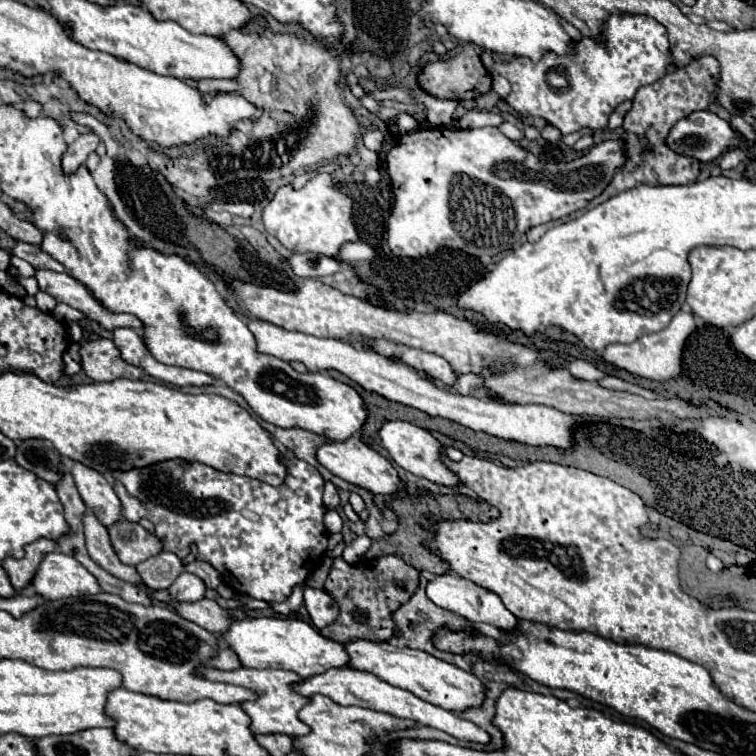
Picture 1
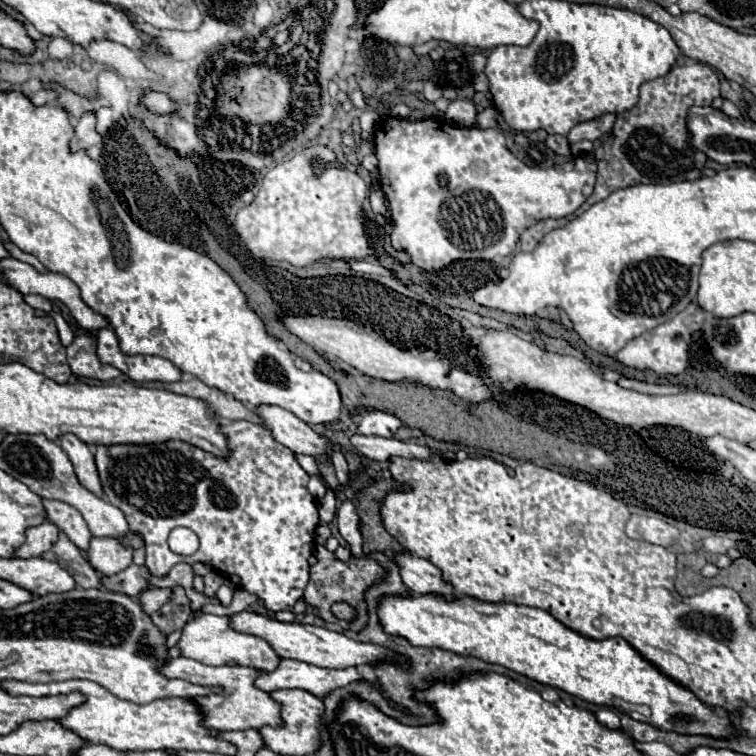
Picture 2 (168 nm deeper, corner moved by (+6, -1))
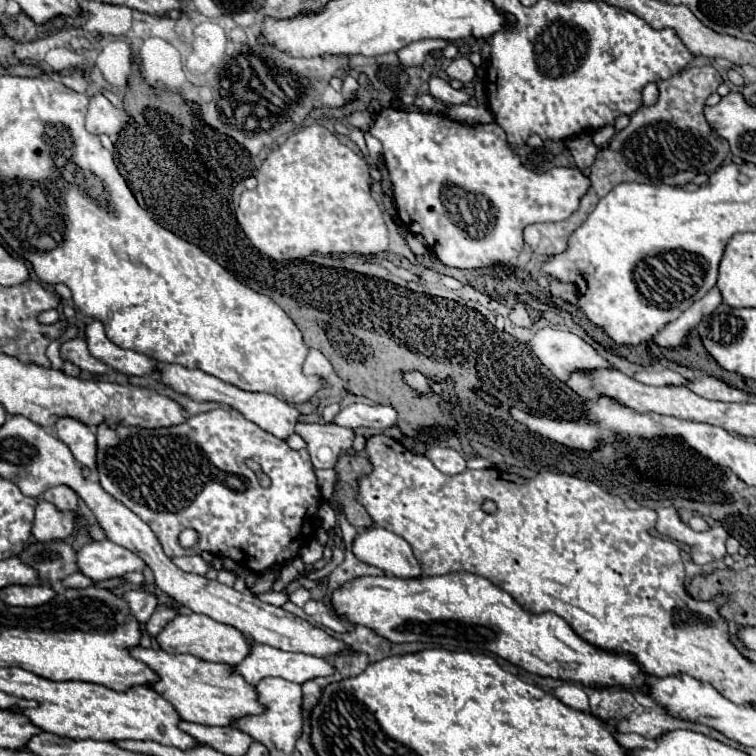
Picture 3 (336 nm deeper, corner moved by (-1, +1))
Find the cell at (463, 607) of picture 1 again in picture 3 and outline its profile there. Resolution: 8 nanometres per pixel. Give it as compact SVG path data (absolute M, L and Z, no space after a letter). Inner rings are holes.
M371 527L355 537L353 553L357 559L383 569L387 575L401 579L417 579L423 575L421 561L415 557L411 545L381 527Z

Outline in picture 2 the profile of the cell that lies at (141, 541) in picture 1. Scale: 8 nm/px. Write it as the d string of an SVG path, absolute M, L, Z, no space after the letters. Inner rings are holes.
M92 537L88 547L88 561L94 571L100 575L116 575L124 571L128 565L132 565L132 549L120 545L114 539L100 539Z

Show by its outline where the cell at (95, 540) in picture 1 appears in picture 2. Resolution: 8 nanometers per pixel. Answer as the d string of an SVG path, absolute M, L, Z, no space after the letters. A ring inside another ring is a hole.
M44 499L44 509L48 519L68 535L68 539L82 551L88 549L88 543L92 539L92 533L84 521L84 517L68 503L56 501L56 499Z

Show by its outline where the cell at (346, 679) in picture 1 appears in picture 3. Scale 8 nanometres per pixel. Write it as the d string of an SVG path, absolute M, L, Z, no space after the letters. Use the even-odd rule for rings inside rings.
M255 643L251 647L251 653L235 667L235 671L243 675L251 685L257 685L265 677L281 677L285 681L303 685L311 679L333 675L335 667L333 663L329 663L329 659L305 653L277 651L275 647Z

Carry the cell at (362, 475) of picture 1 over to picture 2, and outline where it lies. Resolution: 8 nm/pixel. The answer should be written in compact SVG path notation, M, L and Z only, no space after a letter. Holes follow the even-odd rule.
M258 405L256 415L262 419L264 429L270 429L272 437L294 453L306 453L326 459L324 453L332 453L330 441L314 433L302 419L278 405Z

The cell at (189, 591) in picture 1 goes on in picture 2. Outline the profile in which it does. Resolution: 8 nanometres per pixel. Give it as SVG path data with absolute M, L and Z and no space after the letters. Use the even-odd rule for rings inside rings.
M148 587L140 593L140 605L144 609L146 615L158 611L162 607L162 603L166 603L170 597L170 589L156 589L156 587Z

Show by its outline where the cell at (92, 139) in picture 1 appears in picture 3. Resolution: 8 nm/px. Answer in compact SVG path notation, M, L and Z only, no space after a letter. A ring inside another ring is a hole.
M95 95L89 99L87 111L87 131L93 135L117 135L121 127L127 123L127 115L123 109L113 107L109 99L103 95Z

